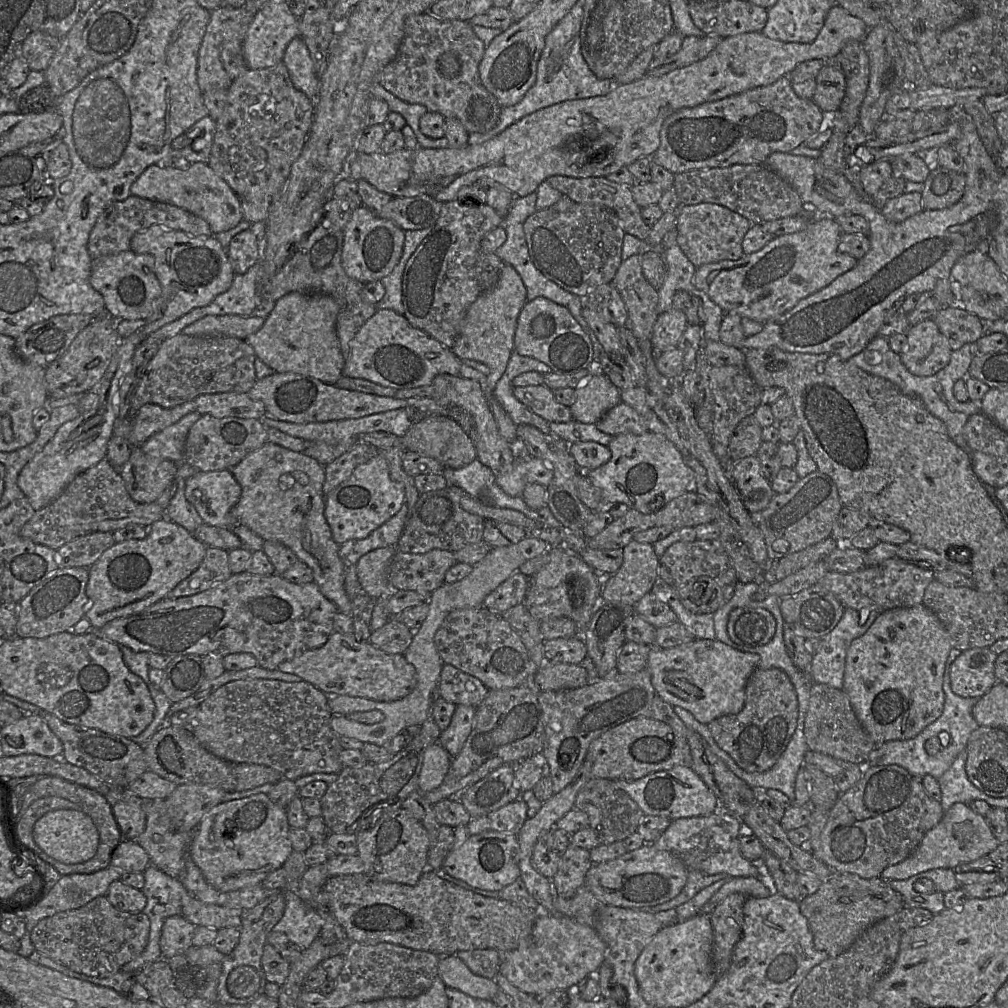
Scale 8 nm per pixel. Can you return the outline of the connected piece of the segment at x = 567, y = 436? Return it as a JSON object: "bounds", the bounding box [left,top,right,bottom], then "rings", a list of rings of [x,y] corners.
{"bounds":[550,420,614,446],"rings":[[[572,420],[565,423],[550,422],[550,433],[565,442],[587,442],[594,441],[608,446],[614,436],[604,433],[598,429],[596,423],[583,423]]]}

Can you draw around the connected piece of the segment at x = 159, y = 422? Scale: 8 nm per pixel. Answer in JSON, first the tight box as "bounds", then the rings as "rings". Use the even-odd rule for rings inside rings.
{"bounds":[127,401,196,446],"rings":[[[189,401],[171,408],[155,404],[144,404],[131,419],[131,430],[127,437],[129,445],[140,446],[154,434],[177,423],[184,416],[196,411],[194,401]]]}

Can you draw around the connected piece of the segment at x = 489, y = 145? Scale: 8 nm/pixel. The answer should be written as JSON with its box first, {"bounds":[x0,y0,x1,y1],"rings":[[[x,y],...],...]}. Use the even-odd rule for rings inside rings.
{"bounds":[340,5,869,203],"rings":[[[835,5],[833,6],[824,21],[824,25],[819,32],[818,36],[813,42],[810,43],[798,43],[798,42],[783,42],[780,40],[771,39],[769,37],[764,36],[761,32],[747,32],[747,33],[741,33],[734,36],[728,36],[725,38],[722,38],[722,40],[718,43],[718,45],[714,48],[713,51],[711,51],[705,58],[694,62],[688,66],[676,68],[667,74],[663,76],[650,76],[646,75],[641,79],[635,80],[629,84],[614,84],[613,89],[603,95],[603,96],[596,96],[586,99],[576,99],[576,100],[567,100],[563,101],[545,108],[542,108],[540,110],[537,110],[522,119],[518,120],[517,122],[513,123],[511,126],[503,130],[501,133],[497,134],[490,140],[483,142],[481,144],[468,144],[467,146],[463,148],[423,148],[421,146],[418,146],[416,148],[405,148],[402,150],[398,150],[392,153],[383,153],[383,152],[376,152],[376,153],[354,153],[351,155],[343,168],[343,171],[341,172],[341,178],[340,179],[353,179],[355,181],[359,180],[366,180],[368,183],[373,185],[376,189],[378,189],[381,192],[385,192],[387,194],[390,194],[391,196],[395,197],[411,197],[411,196],[417,196],[421,194],[426,194],[433,199],[445,203],[449,201],[456,200],[457,193],[460,190],[460,188],[471,185],[476,183],[480,178],[488,177],[496,182],[503,185],[507,190],[512,192],[516,196],[526,196],[529,194],[534,193],[538,186],[545,182],[547,178],[550,176],[555,175],[561,175],[561,176],[568,176],[573,178],[587,178],[587,177],[606,177],[608,174],[614,173],[622,168],[627,167],[629,164],[633,163],[637,159],[643,158],[643,157],[652,157],[654,153],[657,151],[660,145],[660,130],[662,127],[662,124],[664,120],[669,117],[674,112],[687,107],[694,107],[699,104],[702,104],[704,102],[711,102],[716,100],[721,100],[724,98],[727,98],[729,96],[733,96],[735,94],[739,94],[760,86],[765,86],[768,84],[774,83],[776,80],[783,76],[789,76],[789,74],[795,69],[797,65],[804,61],[813,60],[813,59],[821,59],[824,60],[825,63],[828,63],[832,61],[842,50],[842,48],[850,41],[857,41],[861,42],[867,32],[869,31],[869,28],[867,25],[859,18],[854,17],[848,13],[847,10],[844,8]],[[606,149],[606,154],[604,158],[602,158],[599,161],[596,162],[590,162],[590,159],[595,157],[596,155],[600,154],[602,150]]]}

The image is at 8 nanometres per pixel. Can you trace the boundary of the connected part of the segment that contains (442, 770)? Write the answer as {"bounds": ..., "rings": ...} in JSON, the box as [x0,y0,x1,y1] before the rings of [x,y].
{"bounds":[418,744,452,794],"rings":[[[439,744],[430,745],[422,756],[418,791],[425,794],[441,785],[452,761],[451,755]]]}

